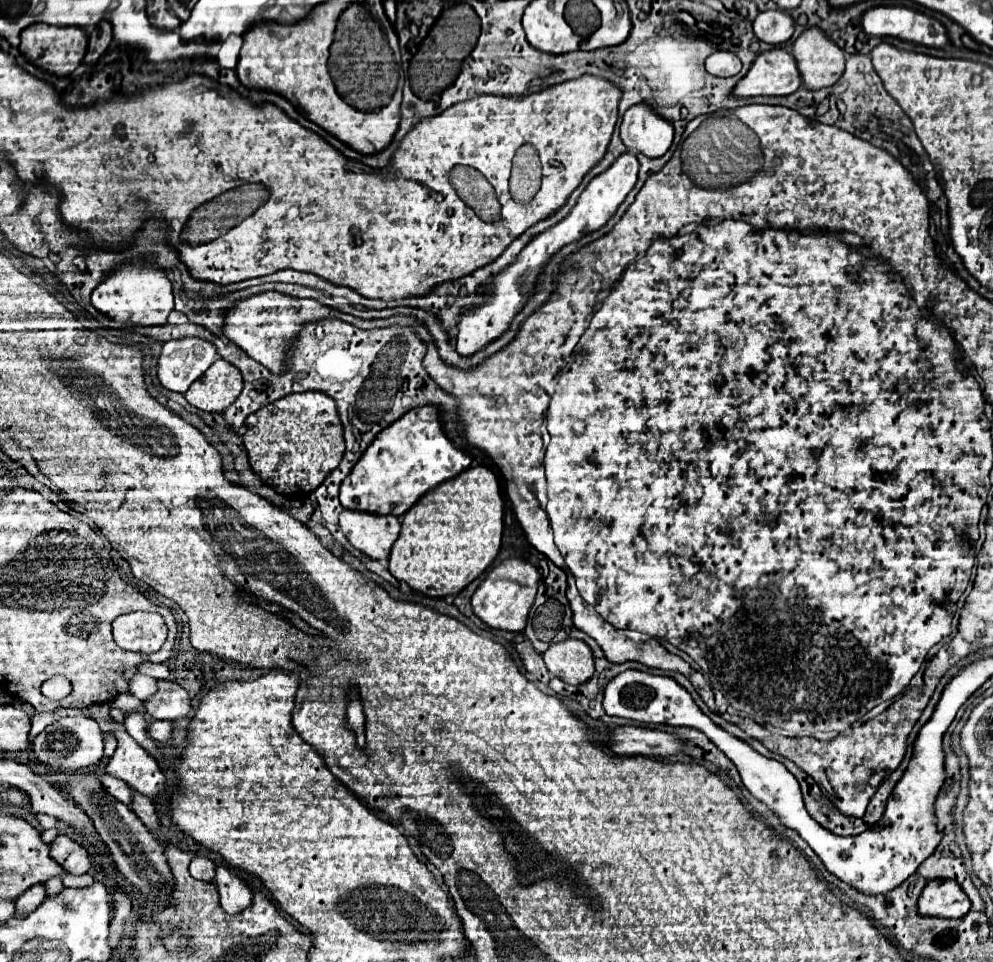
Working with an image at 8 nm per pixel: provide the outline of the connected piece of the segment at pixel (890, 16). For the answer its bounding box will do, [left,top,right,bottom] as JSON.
[863,7,949,49]

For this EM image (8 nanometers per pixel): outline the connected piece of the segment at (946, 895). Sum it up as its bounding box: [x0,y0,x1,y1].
[917,879,971,919]

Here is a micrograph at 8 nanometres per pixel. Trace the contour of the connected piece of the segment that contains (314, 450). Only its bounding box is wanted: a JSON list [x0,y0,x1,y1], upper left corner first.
[243,391,345,497]

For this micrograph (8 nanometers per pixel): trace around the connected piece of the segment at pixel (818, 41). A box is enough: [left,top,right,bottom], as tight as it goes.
[791,27,845,91]

